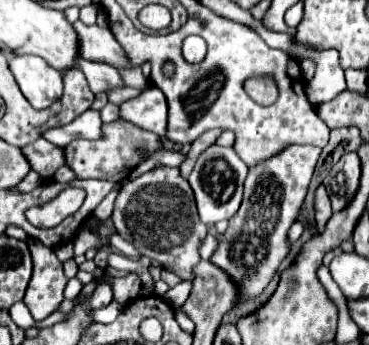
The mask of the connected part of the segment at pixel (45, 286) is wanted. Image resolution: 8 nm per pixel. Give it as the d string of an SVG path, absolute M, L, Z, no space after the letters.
M29 239L27 245L33 255L35 269L23 301L29 307L33 319L43 321L63 301L63 289L65 289L67 277L63 275L63 265L57 259L53 249L33 239Z

